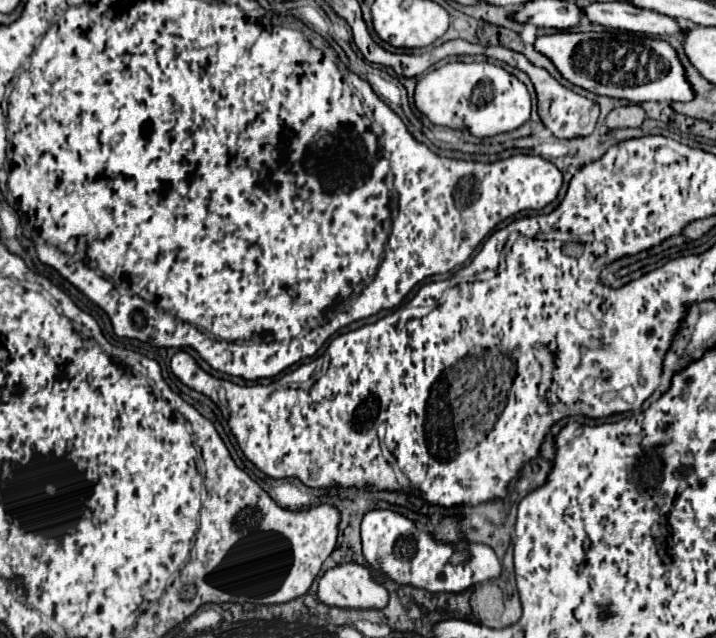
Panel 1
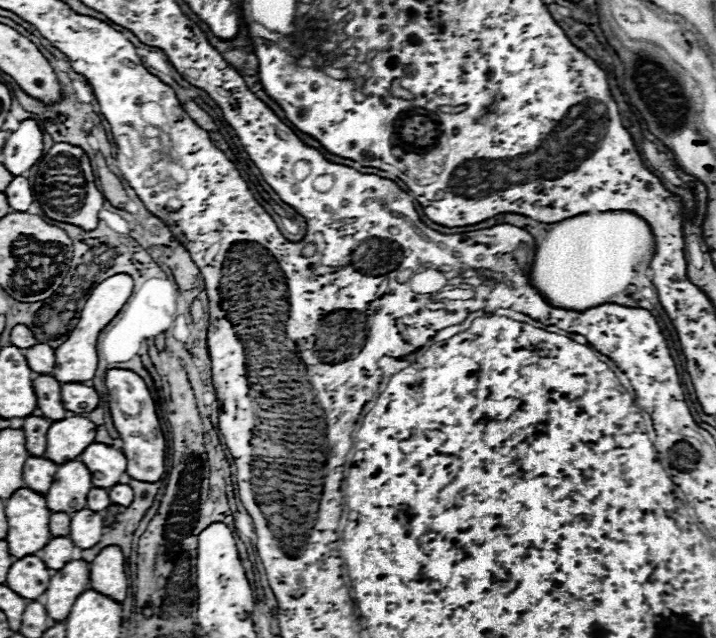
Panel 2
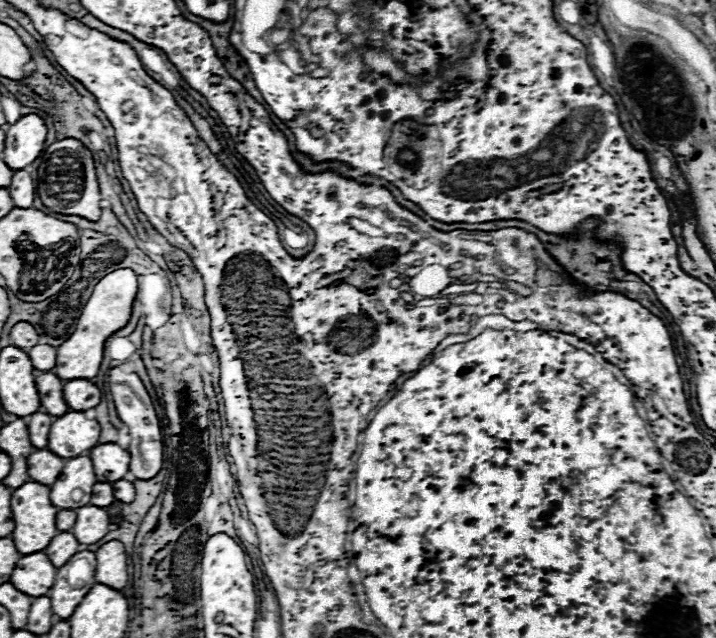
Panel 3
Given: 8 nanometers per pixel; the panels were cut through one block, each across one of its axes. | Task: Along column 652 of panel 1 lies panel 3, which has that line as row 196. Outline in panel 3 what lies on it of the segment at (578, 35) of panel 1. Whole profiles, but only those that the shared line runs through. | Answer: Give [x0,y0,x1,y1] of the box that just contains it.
[38,138,100,222]

